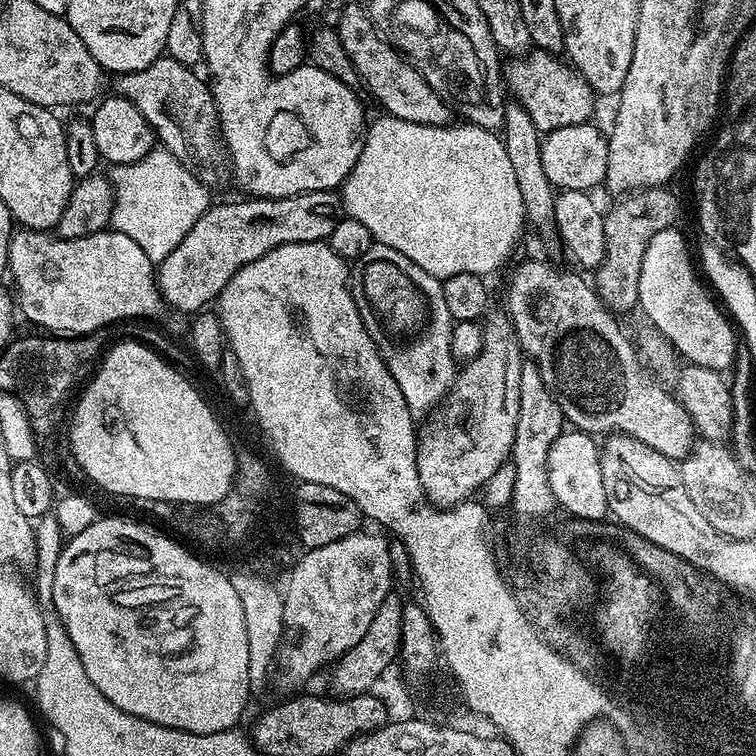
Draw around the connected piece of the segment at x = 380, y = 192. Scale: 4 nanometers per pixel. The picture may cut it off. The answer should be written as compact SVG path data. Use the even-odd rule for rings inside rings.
M380 114L373 124L371 121L367 125L362 154L358 154L358 162L354 162L350 174L339 189L347 219L362 222L362 226L366 226L366 230L370 230L375 243L385 244L390 246L390 250L398 250L402 254L406 254L406 258L410 258L410 262L414 262L414 266L422 266L422 270L426 270L426 274L435 276L441 282L454 274L463 272L487 277L488 272L498 271L507 260L508 255L515 250L516 243L520 240L520 231L526 228L521 191L518 190L518 182L515 181L514 169L510 166L509 155L504 149L503 139L495 131L488 131L471 122L456 123L415 124L387 114Z

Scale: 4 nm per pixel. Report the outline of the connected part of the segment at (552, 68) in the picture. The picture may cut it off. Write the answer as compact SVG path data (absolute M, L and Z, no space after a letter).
M532 50L519 58L509 59L503 69L503 83L511 99L525 108L541 134L562 130L562 126L589 123L596 110L597 93L571 63L560 59L559 55L550 52Z

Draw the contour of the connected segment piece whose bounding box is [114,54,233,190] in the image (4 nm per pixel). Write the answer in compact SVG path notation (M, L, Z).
M165 54L150 62L146 70L119 73L115 77L114 92L138 106L138 114L146 118L162 147L174 154L174 158L178 158L178 162L182 162L205 188L215 190L233 179L232 162L220 136L220 119L211 87L201 73L200 76L189 65Z

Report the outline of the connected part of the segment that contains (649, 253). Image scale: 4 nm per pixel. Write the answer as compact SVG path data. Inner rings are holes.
M673 226L658 230L658 234L650 238L650 246L646 246L646 258L642 258L642 278L638 278L638 308L648 315L652 323L649 325L673 349L677 348L685 356L683 359L687 363L724 372L731 369L736 360L738 336L733 321L722 311L713 293L704 284L705 289L700 285L702 280L697 265L692 265L694 256L688 253L688 240L678 229Z

